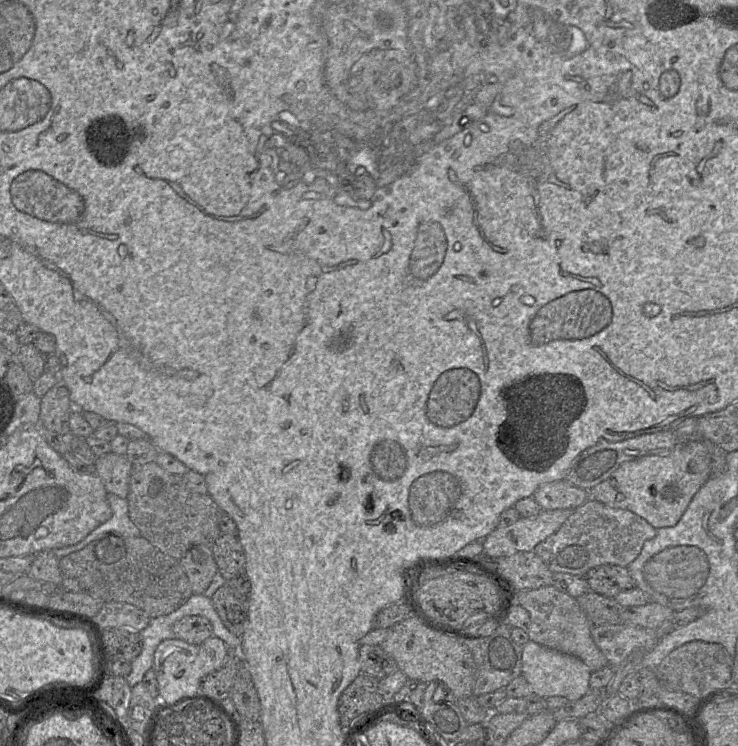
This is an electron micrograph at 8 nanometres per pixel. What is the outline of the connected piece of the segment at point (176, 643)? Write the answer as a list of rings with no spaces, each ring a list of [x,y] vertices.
[[[212,635],[201,644],[189,644],[173,638],[163,640],[154,652],[153,670],[159,686],[159,700],[174,701],[199,692],[203,678],[222,667],[228,657],[227,645]]]

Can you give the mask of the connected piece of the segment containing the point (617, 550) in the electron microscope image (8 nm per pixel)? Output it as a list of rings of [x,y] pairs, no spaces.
[[[588,499],[573,510],[555,533],[538,543],[533,551],[552,573],[584,577],[590,569],[601,565],[627,567],[638,557],[644,542],[656,533],[655,527],[635,513]]]

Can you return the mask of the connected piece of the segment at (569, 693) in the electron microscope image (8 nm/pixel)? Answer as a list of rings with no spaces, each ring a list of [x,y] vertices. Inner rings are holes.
[[[529,640],[522,650],[521,675],[530,684],[533,694],[547,698],[562,696],[568,701],[576,701],[590,692],[591,670],[578,657],[568,655]]]

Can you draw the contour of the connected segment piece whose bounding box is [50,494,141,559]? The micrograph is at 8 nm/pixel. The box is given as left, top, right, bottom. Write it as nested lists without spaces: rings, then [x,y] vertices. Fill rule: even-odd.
[[[108,494],[108,502],[112,510],[112,516],[108,521],[98,526],[80,542],[50,551],[53,551],[54,554],[61,559],[72,552],[81,550],[103,533],[120,533],[121,535],[132,537],[141,536],[140,531],[129,517],[127,499],[119,498],[113,494]]]

